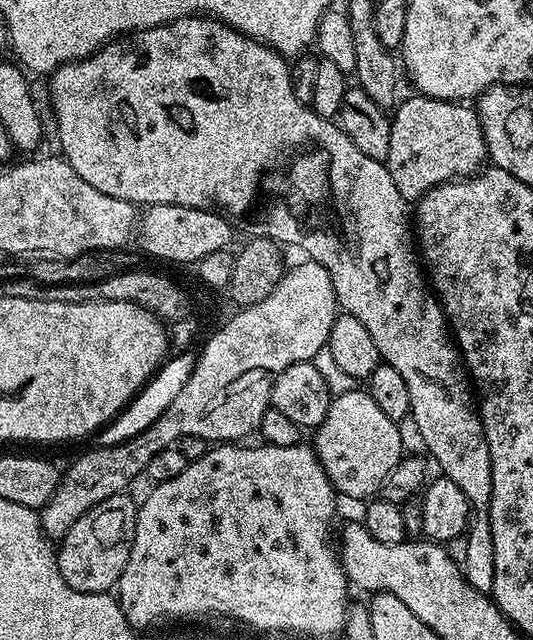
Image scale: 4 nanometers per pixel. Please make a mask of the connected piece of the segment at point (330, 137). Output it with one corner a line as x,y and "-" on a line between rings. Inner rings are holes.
211,16
179,18
154,28
135,30
132,34
123,35
109,42
88,58
79,58
77,62
68,62
57,70
53,70
50,83
52,104
58,120
58,132
55,137
60,141
59,153
74,168
74,172
78,172
82,180
86,180
86,184
98,188
98,192
106,192
106,196
114,196
118,200
126,200
144,208
174,204
199,210
215,210
223,214
233,227
240,229
241,226
242,229
249,230
247,232
249,235
270,238
273,242
283,244
285,247
286,245
297,246
304,253
301,255
322,264
322,268
330,272
330,280
334,284
339,309
345,314
354,316
354,320
359,320
363,324
366,332
374,336
374,344
378,348
381,359
389,362
394,368
398,368
398,372
402,372
402,376
407,378
408,385
413,387
410,392
410,408
412,409
410,416
414,424
418,424
418,429
422,432
422,440
426,440
426,451
429,455
432,454
433,460
440,465
439,473
443,477
454,480
454,484
462,488
462,496
466,496
472,513
470,525
466,531
468,543
464,546
464,562
462,558
464,579
478,592
491,595
494,584
494,536
490,532
490,516
487,513
492,495
490,448
486,444
484,425
480,423
478,406
470,389
466,367
455,341
446,329
444,310
435,293
430,292
426,285
426,274
422,269
417,247
414,245
413,231
410,229
409,203
404,201
398,188
394,188
394,180
390,180
387,165
368,158
366,152
362,152
362,148
358,148
358,144
354,144
352,137
341,130
333,119
318,116
311,105
305,105
298,100
292,87
290,66
284,55
271,50
263,42
255,42
252,38
247,38
234,27
227,26
219,18
-
427,382
429,382
428,390
419,390
419,386
424,386

